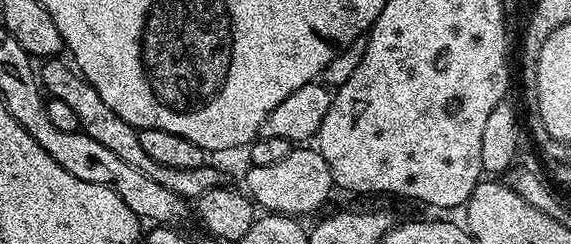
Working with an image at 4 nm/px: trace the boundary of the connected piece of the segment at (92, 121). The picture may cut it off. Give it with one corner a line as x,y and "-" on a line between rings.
62,59
43,60
40,65
40,84
53,100
64,103
76,114
81,132
96,139
96,143
108,147
108,151
113,151
120,159
124,159
124,163
136,167
136,171
144,171
144,175
148,175
148,179
156,179
156,183
160,183
160,187
168,187
168,191
176,191
176,195
181,197
196,199
223,184
222,173
218,169
213,169
213,164
207,163
200,167
177,169
176,167
164,167
160,163
156,163
154,159
148,159
144,147
140,147
138,130
133,125
124,123
124,119
120,115
116,115
116,111
112,111
112,107
108,107
108,103
104,103
104,99
100,99
100,95
96,95
96,87
89,85
85,77
75,72
69,64
67,65
62,62

